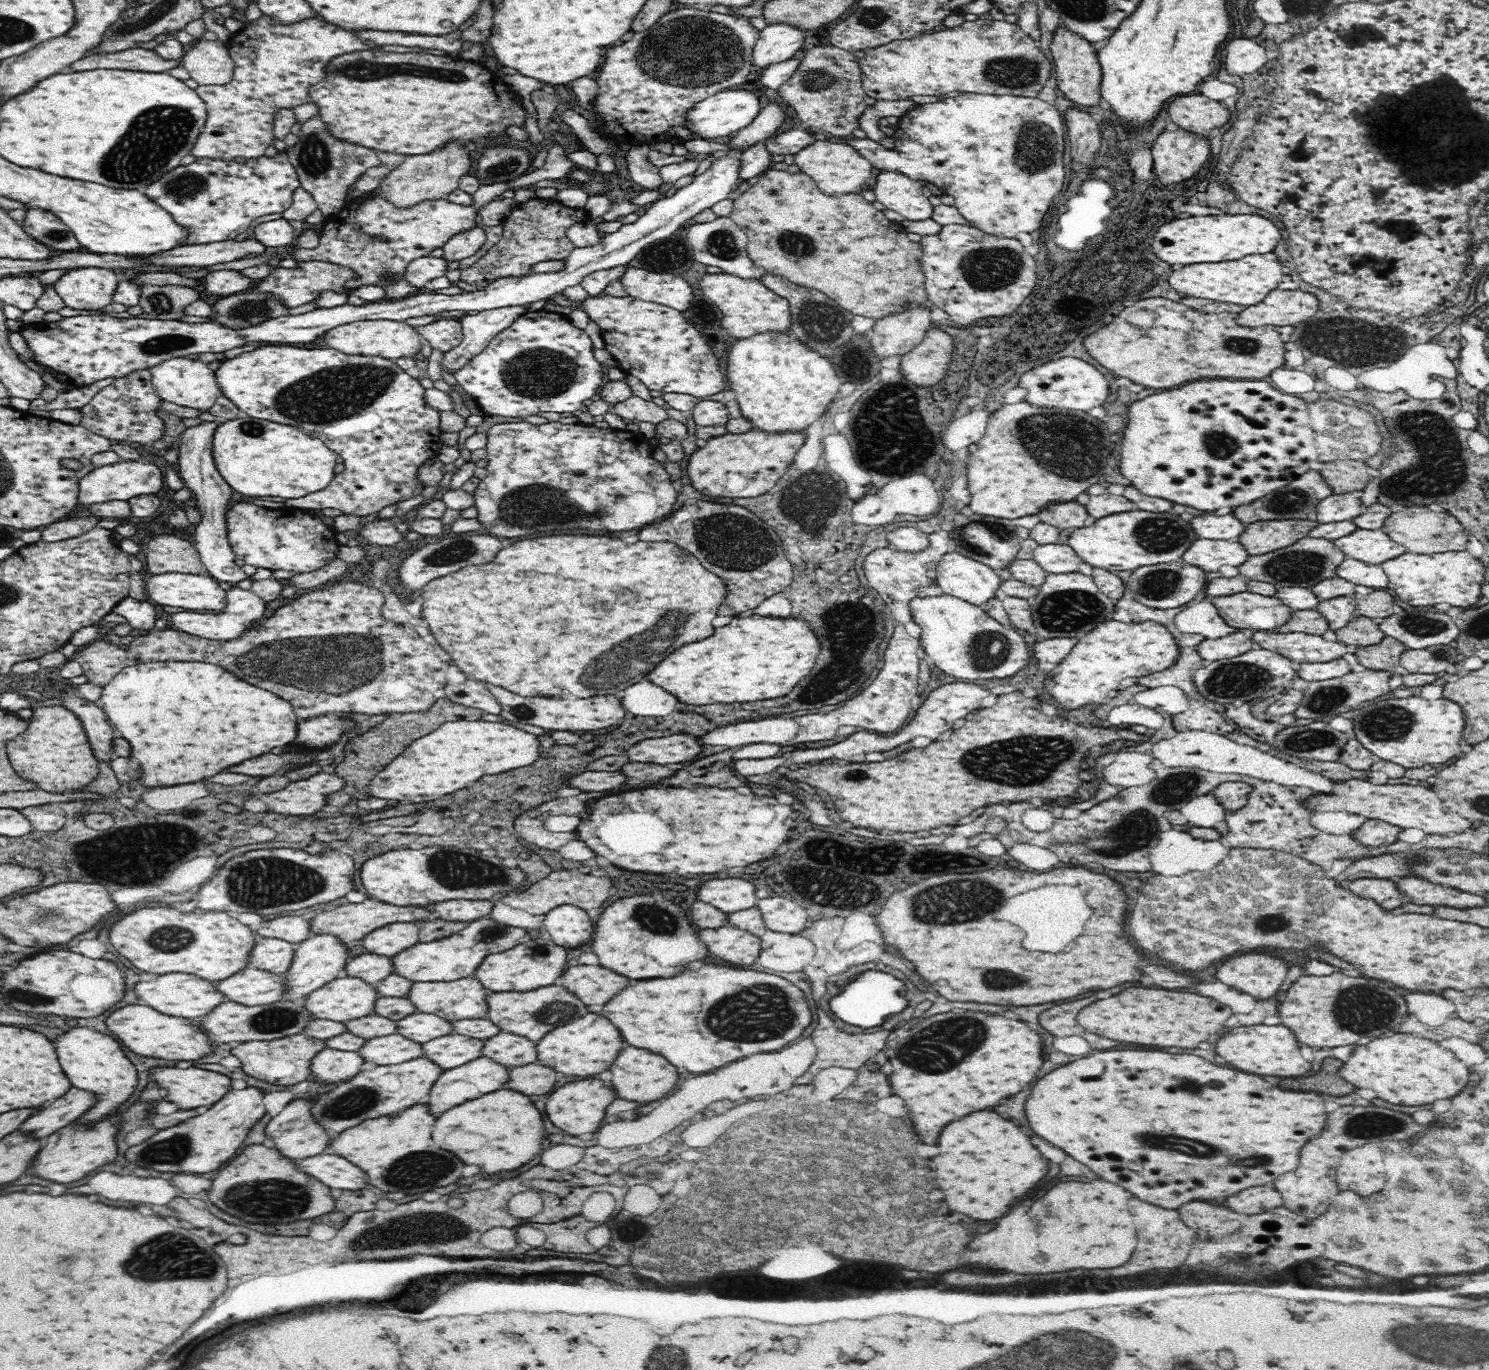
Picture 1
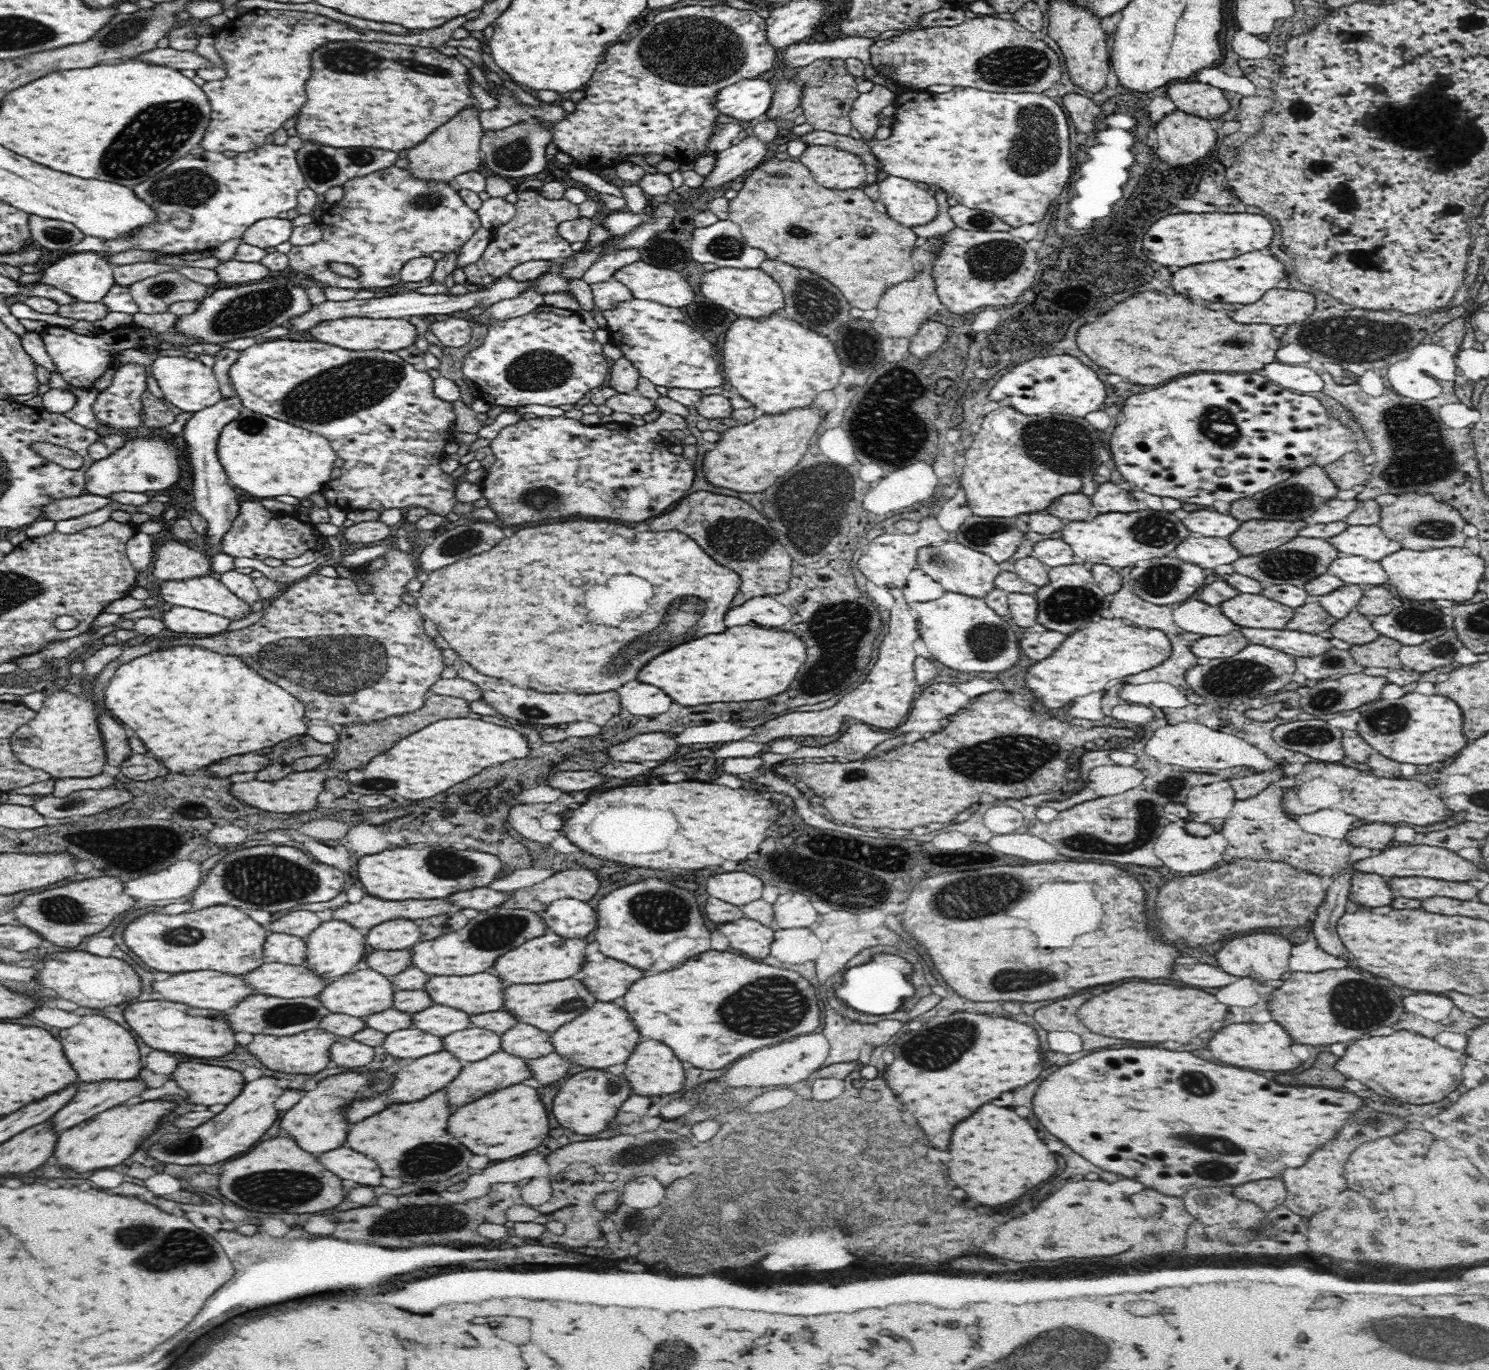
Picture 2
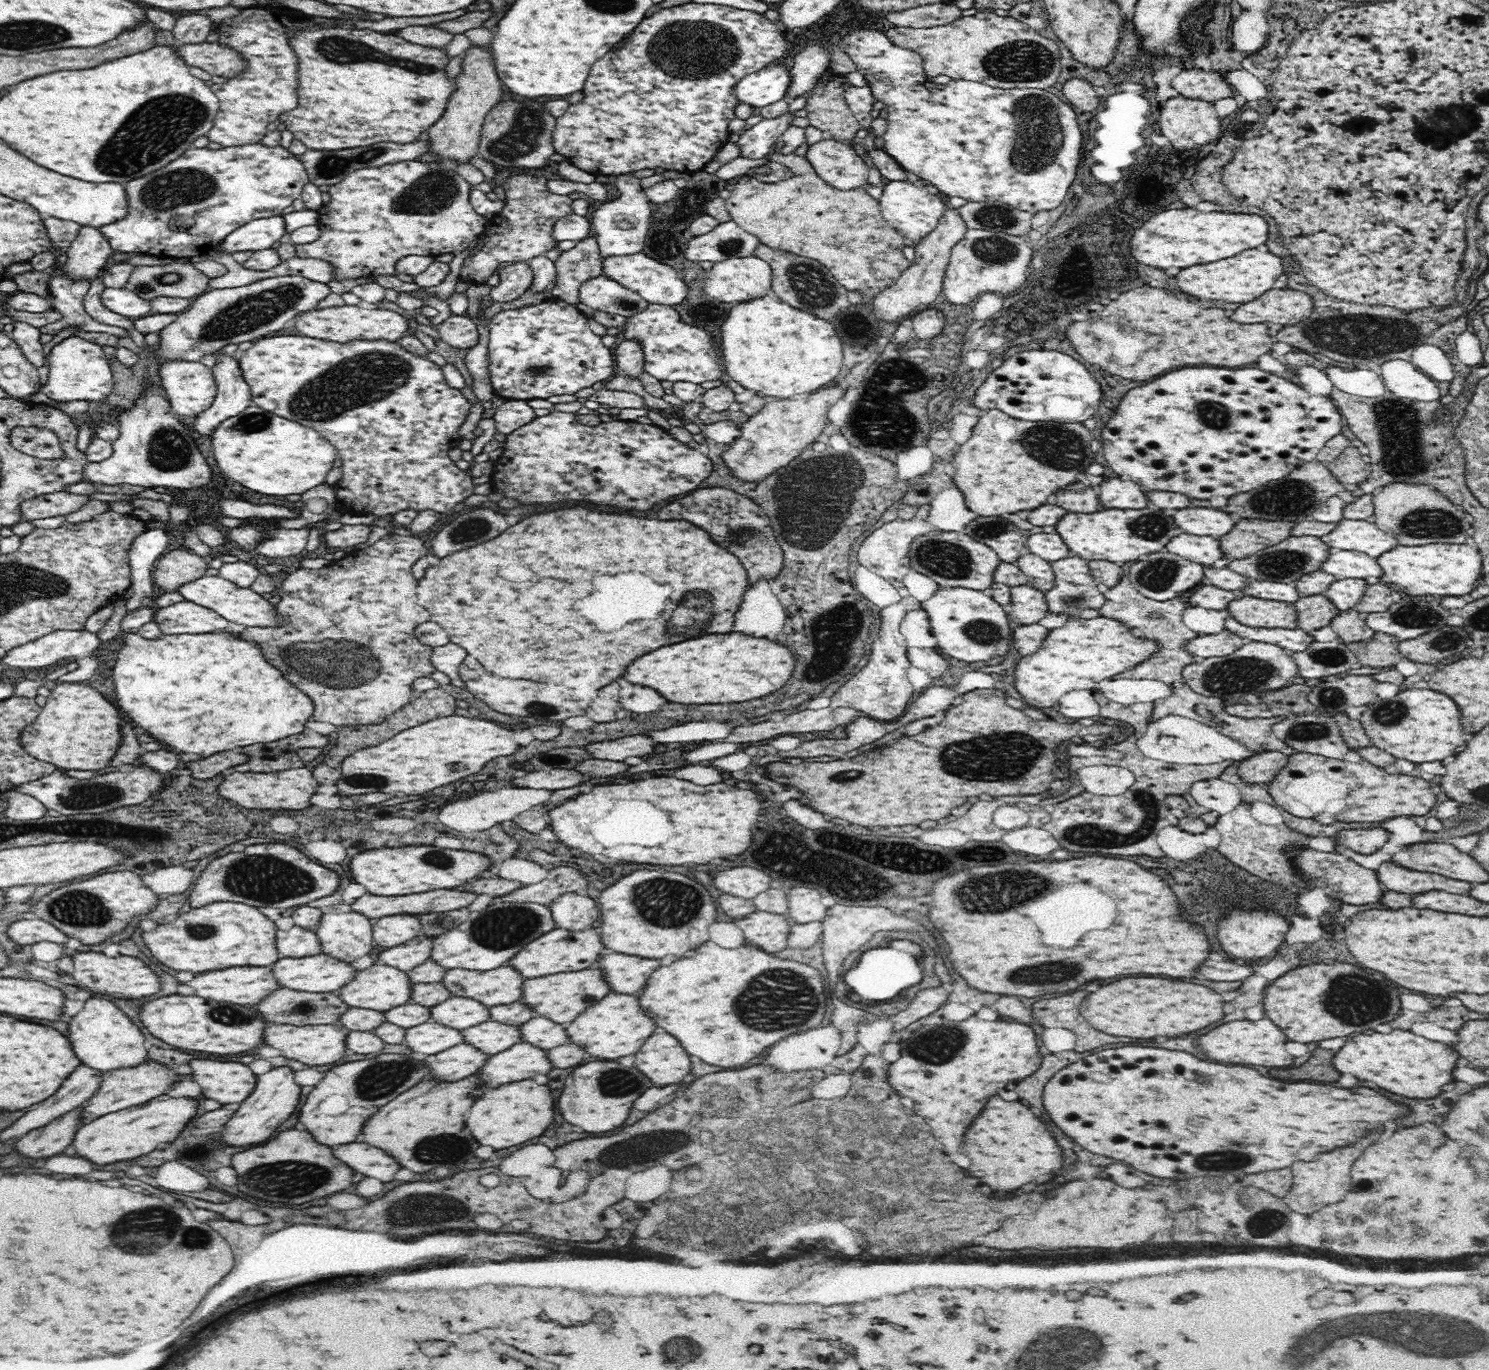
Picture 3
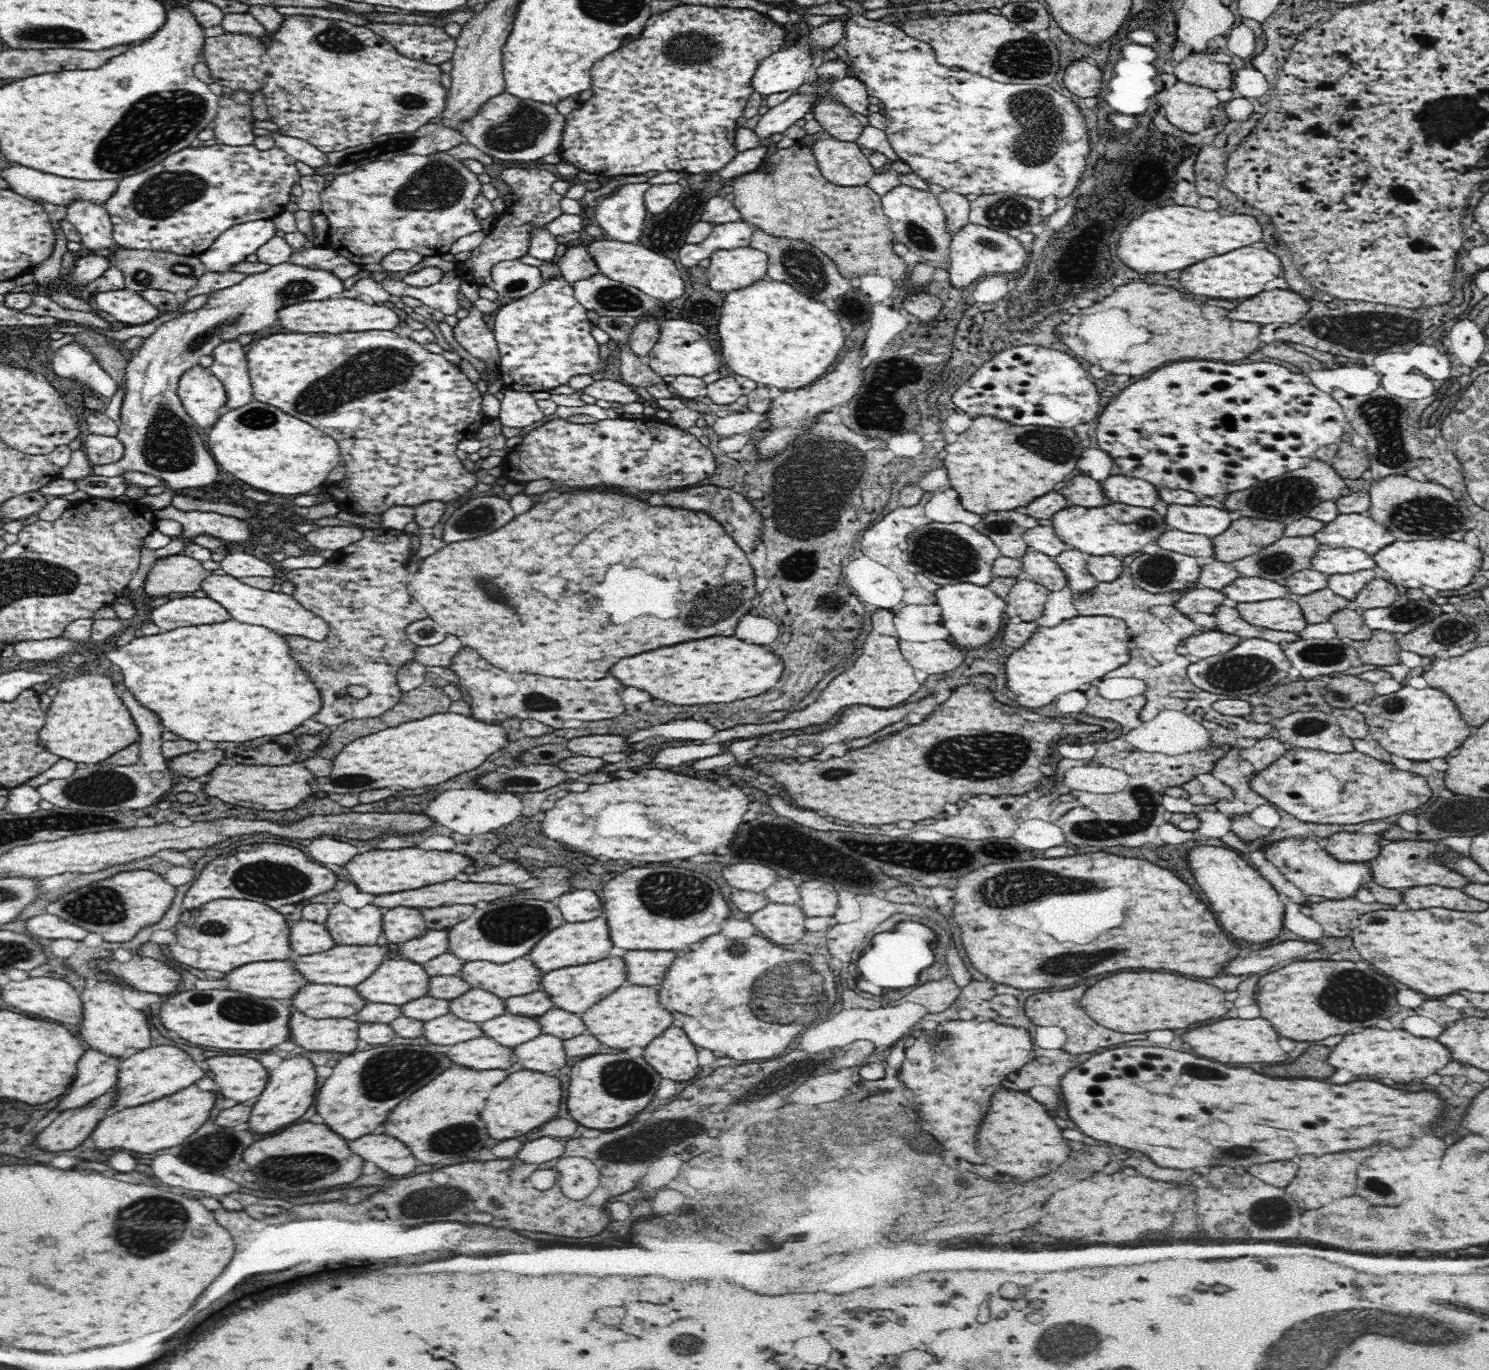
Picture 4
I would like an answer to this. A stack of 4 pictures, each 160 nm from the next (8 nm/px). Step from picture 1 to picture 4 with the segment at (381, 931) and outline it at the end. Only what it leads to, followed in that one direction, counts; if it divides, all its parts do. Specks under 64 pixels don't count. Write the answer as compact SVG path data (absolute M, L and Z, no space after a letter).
M396 906L383 910L382 941L392 947L412 940L426 930L424 917L418 908Z

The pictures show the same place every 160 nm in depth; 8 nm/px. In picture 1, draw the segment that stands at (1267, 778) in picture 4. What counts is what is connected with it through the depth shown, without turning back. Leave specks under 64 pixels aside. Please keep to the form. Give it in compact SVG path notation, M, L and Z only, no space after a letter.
M1357 778L1340 782L1332 782L1332 792L1315 793L1304 800L1304 807L1312 811L1346 811L1352 814L1365 816L1369 819L1378 819L1388 824L1402 828L1419 828L1425 834L1439 834L1446 836L1462 834L1470 829L1471 822L1460 818L1456 812L1448 810L1438 798L1436 792L1418 785L1383 784L1374 785L1370 781Z

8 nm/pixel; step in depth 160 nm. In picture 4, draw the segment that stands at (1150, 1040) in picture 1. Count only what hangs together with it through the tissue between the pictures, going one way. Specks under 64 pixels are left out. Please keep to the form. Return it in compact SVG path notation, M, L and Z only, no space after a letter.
M1118 972L1088 988L1080 1006L1100 1026L1124 1034L1188 1028L1228 1012L1222 990L1184 976L1160 972Z

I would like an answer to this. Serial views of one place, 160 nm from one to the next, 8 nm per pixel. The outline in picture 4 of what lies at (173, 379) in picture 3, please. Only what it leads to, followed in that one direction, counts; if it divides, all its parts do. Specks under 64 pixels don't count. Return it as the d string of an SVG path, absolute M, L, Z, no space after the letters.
M201 365L189 368L180 377L177 395L196 426L202 428L211 428L220 417L218 410L227 402L223 384L210 367Z

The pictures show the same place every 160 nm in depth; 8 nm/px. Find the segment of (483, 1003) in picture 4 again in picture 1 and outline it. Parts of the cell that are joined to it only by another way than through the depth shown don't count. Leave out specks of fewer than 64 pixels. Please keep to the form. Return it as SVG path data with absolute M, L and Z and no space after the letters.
M416 1012L397 1022L397 1032L406 1036L408 1040L416 1040L423 1044L452 1033L453 1026L450 1021L434 1013Z

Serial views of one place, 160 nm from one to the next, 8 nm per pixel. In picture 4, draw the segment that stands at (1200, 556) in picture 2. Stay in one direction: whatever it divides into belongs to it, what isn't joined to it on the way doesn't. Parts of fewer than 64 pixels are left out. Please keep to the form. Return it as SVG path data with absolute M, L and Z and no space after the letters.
M1170 530L1170 532L1162 534L1156 543L1166 550L1172 550L1194 558L1196 556L1202 556L1202 558L1215 556L1211 539L1203 535Z

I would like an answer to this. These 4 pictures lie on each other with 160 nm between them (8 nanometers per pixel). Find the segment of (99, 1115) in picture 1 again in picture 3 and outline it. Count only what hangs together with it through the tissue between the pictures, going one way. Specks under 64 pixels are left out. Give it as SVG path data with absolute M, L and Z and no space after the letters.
M106 996L92 997L84 1002L82 1012L77 1013L68 1024L68 1040L72 1040L72 1048L76 1048L80 1062L102 1072L138 1066L147 1060L147 1040L142 1036L142 1031L138 1030L138 1024L132 1022Z

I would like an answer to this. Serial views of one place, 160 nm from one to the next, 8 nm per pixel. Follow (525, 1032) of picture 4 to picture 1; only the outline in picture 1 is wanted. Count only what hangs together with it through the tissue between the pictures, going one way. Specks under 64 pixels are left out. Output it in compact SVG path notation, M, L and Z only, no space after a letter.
M452 1032L423 1043L423 1056L435 1061L444 1071L450 1070L482 1057L484 1041Z

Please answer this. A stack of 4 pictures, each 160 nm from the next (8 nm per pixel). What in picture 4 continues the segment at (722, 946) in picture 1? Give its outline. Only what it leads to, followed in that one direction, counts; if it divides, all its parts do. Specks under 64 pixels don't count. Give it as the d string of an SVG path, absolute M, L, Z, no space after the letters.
M768 903L758 912L749 914L750 921L760 936L767 937L776 945L792 945L804 936L803 909L796 904Z

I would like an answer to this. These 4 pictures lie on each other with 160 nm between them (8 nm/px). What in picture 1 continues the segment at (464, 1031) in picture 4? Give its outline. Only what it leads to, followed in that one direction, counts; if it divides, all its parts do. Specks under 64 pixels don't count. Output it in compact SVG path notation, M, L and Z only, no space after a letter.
M396 1032L388 1036L371 1038L357 1051L367 1066L390 1066L422 1057L423 1045Z

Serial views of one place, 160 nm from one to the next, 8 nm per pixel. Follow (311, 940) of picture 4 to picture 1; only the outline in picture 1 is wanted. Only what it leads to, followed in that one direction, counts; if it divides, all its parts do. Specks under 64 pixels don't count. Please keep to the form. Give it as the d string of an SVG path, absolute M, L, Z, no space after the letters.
M256 934L249 965L252 968L282 975L292 966L294 954L292 943L279 938L264 938Z

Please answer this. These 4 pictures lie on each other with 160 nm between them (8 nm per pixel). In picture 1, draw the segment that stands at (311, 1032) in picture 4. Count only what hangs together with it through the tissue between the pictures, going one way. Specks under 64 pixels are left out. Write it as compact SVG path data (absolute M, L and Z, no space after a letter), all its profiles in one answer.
M300 1032L272 1040L248 1040L233 1048L231 1054L240 1060L242 1070L251 1076L253 1083L279 1089L280 1086L289 1087L304 1080L312 1080L311 1060L324 1048L326 1048L324 1040Z

